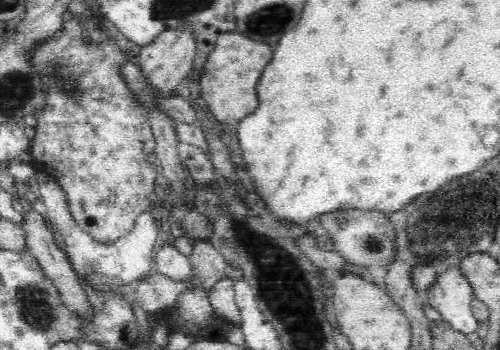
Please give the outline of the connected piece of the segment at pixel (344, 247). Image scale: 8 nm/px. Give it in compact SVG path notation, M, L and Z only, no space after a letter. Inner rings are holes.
M337 211L317 218L321 222L321 232L326 232L335 250L350 264L385 268L396 258L396 235L387 214L380 211Z

